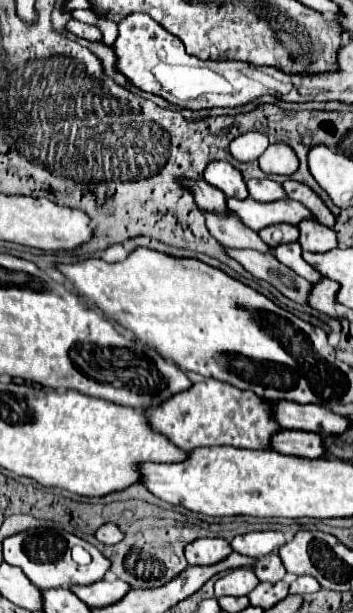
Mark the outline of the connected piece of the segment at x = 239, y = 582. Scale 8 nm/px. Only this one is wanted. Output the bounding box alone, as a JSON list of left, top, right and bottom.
[216,569,258,597]

